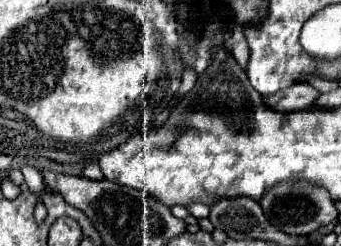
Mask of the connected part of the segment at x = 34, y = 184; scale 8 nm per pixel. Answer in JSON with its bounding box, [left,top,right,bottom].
[21,168,45,196]

